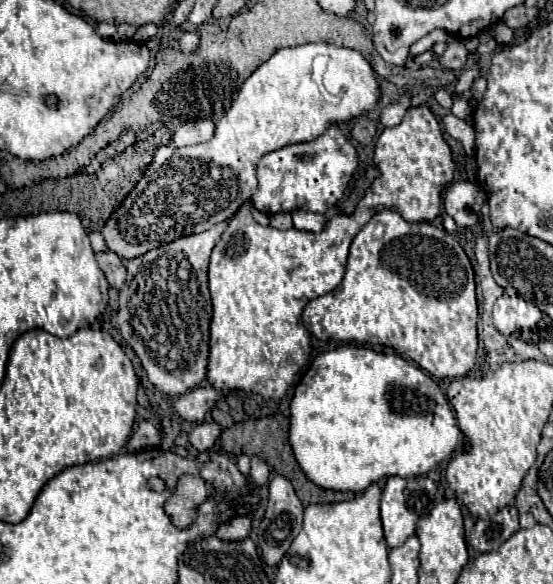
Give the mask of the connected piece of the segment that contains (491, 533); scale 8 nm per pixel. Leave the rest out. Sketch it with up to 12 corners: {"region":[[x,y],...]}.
{"region":[[506,506],[476,520],[470,544],[498,550],[518,530],[518,510]]}

